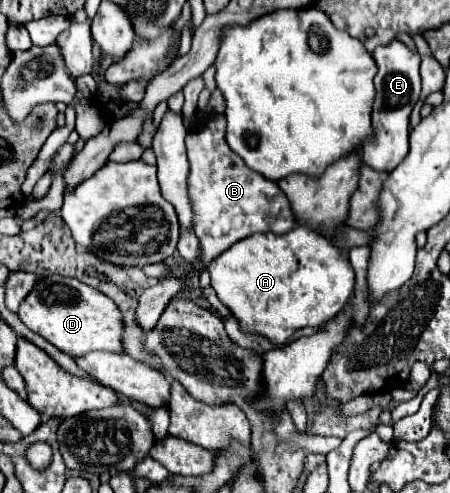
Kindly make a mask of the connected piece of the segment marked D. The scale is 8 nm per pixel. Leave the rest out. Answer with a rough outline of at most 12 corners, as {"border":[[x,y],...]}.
{"border":[[49,275],[19,319],[71,357],[123,353],[119,307]]}

